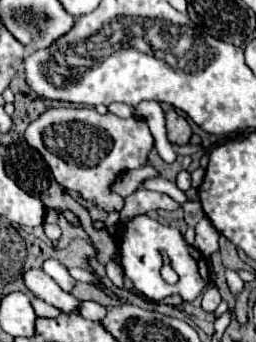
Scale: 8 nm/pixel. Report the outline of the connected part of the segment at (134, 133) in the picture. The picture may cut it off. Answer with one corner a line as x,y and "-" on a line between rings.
48,107
36,121
26,127
24,139
44,157
60,187
64,187
66,191
76,191
82,199
94,203
106,213
120,211
124,205
124,199
116,197
116,193
112,191
116,177
128,169
148,165
148,153
154,145
144,119
120,119
112,113
100,115
92,107

